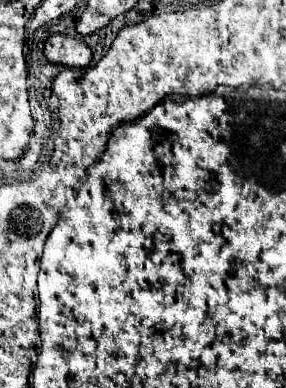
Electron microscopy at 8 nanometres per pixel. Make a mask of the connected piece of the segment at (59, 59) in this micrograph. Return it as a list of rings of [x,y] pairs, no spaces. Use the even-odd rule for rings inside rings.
[[[53,34],[45,40],[45,58],[51,64],[61,64],[69,68],[83,68],[91,62],[91,50],[81,38],[71,38],[65,34]]]

